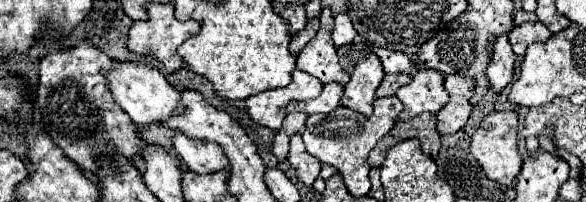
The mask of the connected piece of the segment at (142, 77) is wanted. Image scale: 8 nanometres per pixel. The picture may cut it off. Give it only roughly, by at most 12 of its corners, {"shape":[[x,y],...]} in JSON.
{"shape":[[148,62],[102,70],[118,106],[146,126],[182,112],[180,94]]}

